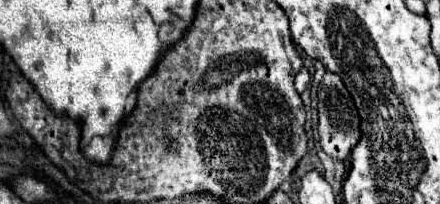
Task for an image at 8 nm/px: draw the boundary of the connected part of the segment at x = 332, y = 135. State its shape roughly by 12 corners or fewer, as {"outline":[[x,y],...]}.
{"outline":[[335,73],[319,85],[323,151],[345,161],[361,117]]}

